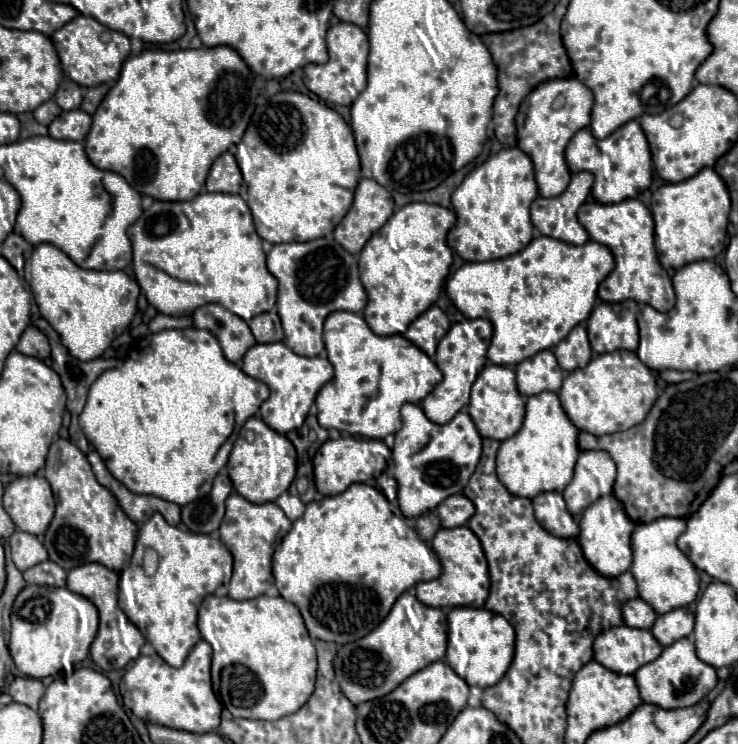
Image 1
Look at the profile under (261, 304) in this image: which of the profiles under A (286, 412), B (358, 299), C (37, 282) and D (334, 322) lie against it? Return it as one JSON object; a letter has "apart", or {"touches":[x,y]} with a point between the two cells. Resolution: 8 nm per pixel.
{"A":"apart","B":{"touches":[275,279]},"C":{"touches":[136,282]},"D":"apart"}

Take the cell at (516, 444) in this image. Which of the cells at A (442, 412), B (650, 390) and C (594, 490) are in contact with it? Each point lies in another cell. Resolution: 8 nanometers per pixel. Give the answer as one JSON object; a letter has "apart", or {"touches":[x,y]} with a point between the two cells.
{"A":"apart","B":{"touches":[566,413]},"C":{"touches":[573,472]}}

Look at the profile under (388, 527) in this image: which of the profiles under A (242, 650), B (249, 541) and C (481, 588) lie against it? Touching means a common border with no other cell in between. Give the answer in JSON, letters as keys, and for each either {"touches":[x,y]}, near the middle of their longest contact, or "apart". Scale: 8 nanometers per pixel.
{"A":{"touches":[299,613]},"B":{"touches":[273,554]},"C":{"touches":[440,567]}}

